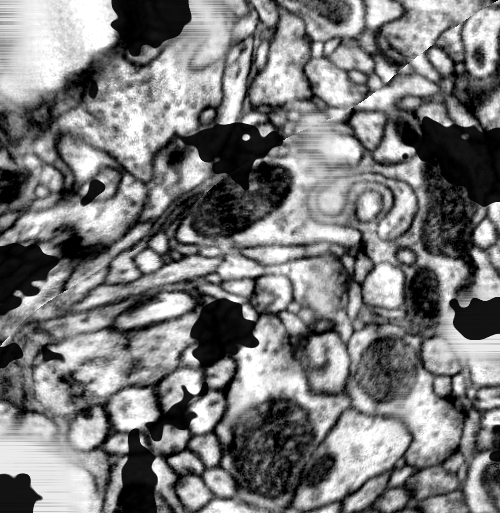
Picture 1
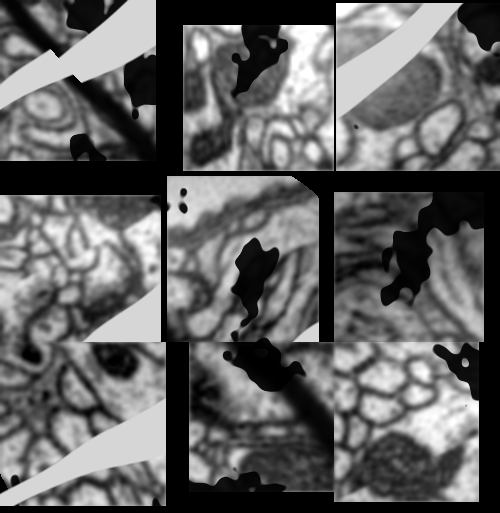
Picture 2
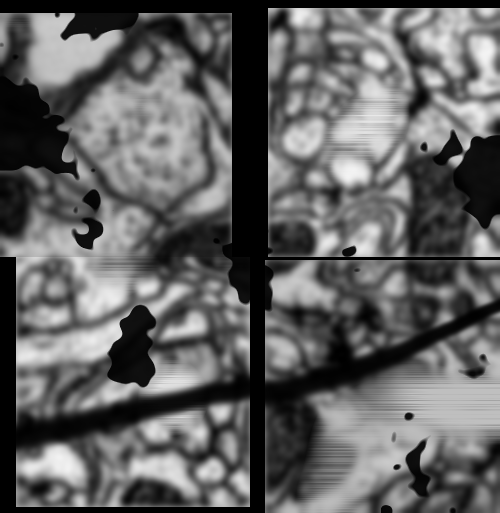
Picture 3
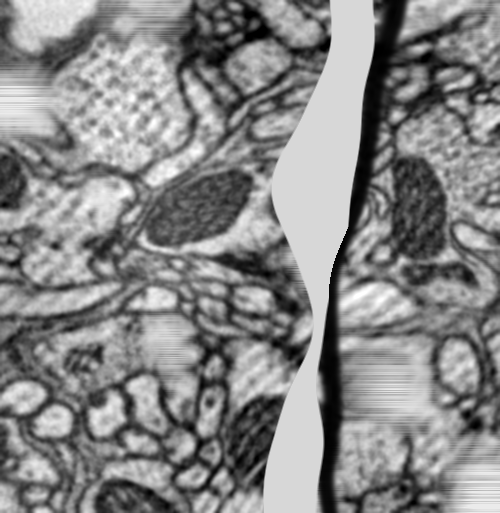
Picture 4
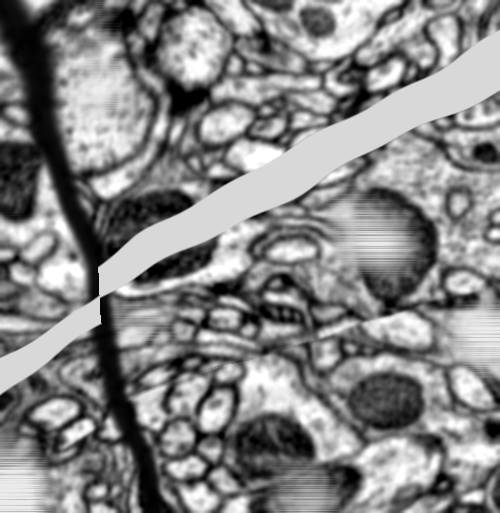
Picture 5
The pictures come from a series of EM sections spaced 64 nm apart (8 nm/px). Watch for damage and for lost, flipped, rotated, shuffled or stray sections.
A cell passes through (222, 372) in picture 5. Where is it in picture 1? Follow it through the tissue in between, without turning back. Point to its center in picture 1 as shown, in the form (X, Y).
(220, 375)

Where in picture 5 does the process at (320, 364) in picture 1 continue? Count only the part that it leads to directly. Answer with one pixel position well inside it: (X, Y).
(325, 354)

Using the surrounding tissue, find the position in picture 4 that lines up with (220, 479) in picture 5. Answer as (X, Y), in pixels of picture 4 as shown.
(224, 476)

